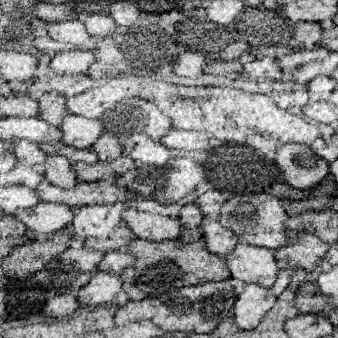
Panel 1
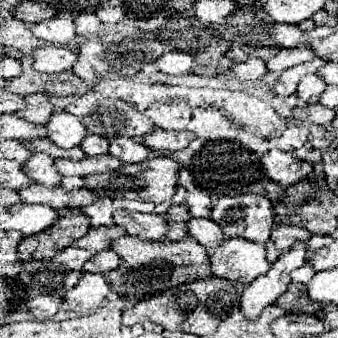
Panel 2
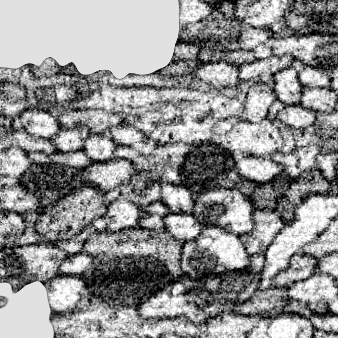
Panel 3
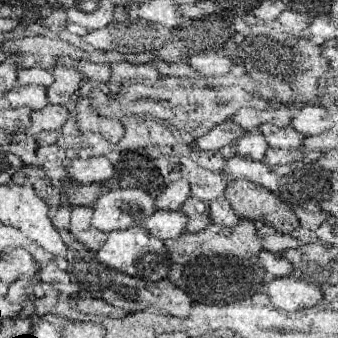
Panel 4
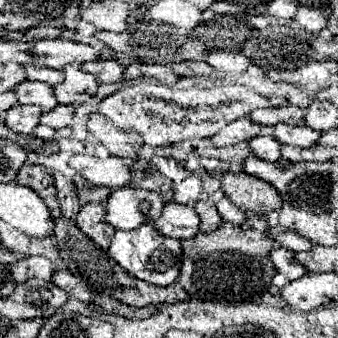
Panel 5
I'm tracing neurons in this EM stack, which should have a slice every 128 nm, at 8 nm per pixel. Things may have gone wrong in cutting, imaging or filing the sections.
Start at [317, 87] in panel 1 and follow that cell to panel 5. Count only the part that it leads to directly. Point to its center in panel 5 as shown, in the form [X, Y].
[78, 87]

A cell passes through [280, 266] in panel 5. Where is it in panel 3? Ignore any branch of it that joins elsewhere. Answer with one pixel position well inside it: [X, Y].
[77, 264]

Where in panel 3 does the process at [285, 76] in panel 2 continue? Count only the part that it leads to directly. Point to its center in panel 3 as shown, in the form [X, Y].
[261, 98]

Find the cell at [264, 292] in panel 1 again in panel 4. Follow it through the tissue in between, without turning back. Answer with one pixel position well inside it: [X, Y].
[17, 206]

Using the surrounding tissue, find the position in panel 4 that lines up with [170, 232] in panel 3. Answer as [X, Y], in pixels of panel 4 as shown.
[167, 232]

